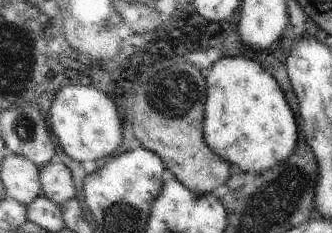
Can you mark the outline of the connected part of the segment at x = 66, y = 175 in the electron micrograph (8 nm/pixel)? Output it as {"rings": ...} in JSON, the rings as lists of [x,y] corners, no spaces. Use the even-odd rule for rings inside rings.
{"rings":[[[51,161],[39,169],[42,193],[61,207],[75,197],[75,183],[71,170],[59,161]]]}

